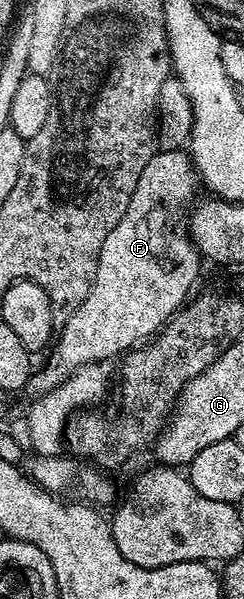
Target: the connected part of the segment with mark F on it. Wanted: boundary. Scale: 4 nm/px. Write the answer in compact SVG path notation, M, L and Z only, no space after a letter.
M158 149L151 160L147 160L147 168L143 168L143 176L139 176L135 192L131 192L131 204L127 204L127 212L123 212L119 224L115 224L115 228L107 232L107 240L103 240L103 252L99 252L99 268L95 268L95 280L91 284L91 292L87 292L87 300L83 300L83 304L79 304L65 325L60 327L59 337L51 346L53 355L49 358L49 366L42 370L40 367L29 377L28 393L31 392L33 396L47 394L57 385L63 384L79 367L92 362L105 364L108 358L116 359L124 355L138 344L152 339L186 305L190 297L189 289L196 284L201 274L203 259L188 233L177 234L177 229L180 226L182 229L183 215L190 203L198 197L197 186L199 190L193 159L184 149Z

